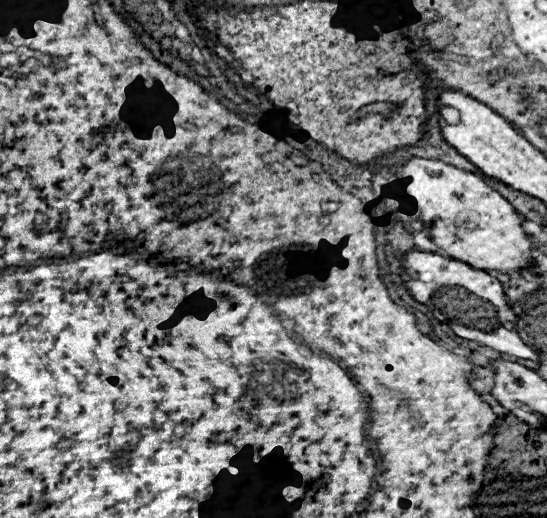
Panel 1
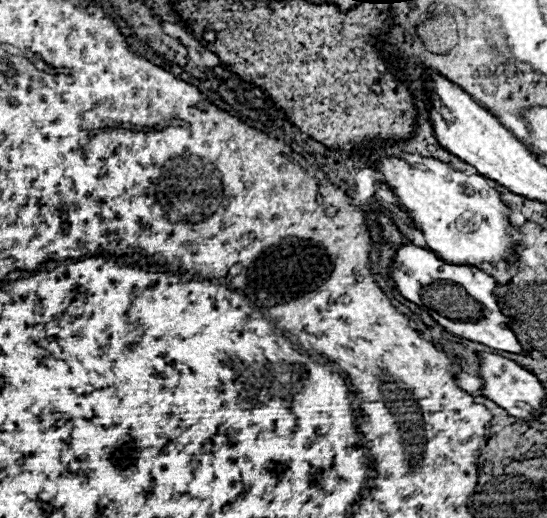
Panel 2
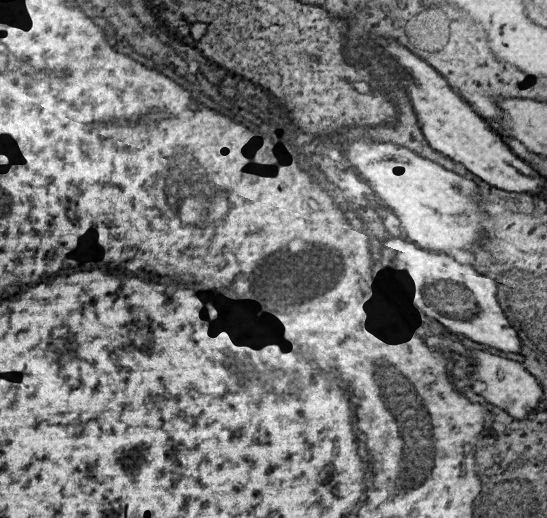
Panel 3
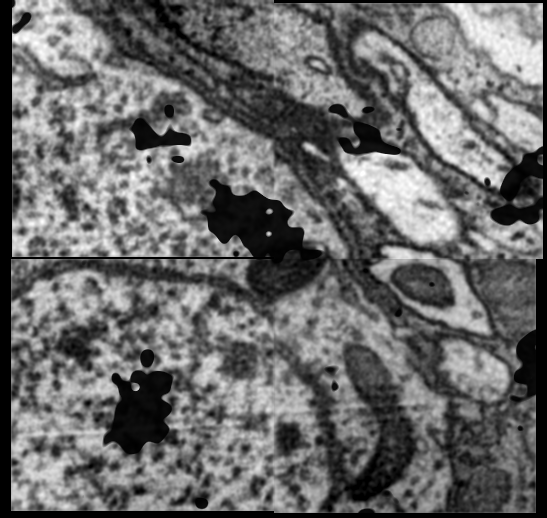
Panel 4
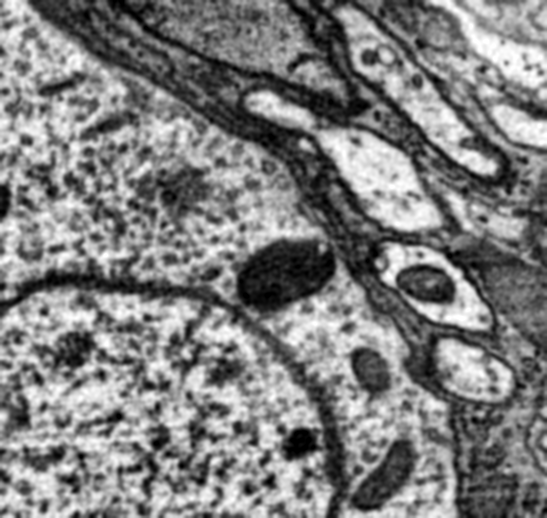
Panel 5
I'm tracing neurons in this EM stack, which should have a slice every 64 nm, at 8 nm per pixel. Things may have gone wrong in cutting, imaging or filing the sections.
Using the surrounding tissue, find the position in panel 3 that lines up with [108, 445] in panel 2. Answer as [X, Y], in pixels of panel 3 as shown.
[117, 449]

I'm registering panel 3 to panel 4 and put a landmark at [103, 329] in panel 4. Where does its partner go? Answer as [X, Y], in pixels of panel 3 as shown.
[102, 341]

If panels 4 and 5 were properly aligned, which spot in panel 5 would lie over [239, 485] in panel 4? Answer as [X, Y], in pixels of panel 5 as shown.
[229, 493]

